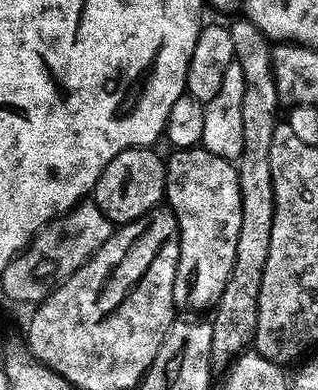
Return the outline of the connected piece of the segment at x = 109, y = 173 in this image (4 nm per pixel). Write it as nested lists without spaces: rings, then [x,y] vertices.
[[[134,147],[119,151],[93,184],[91,200],[107,215],[107,219],[123,226],[128,221],[135,221],[146,216],[156,208],[165,196],[165,161],[153,147]]]

